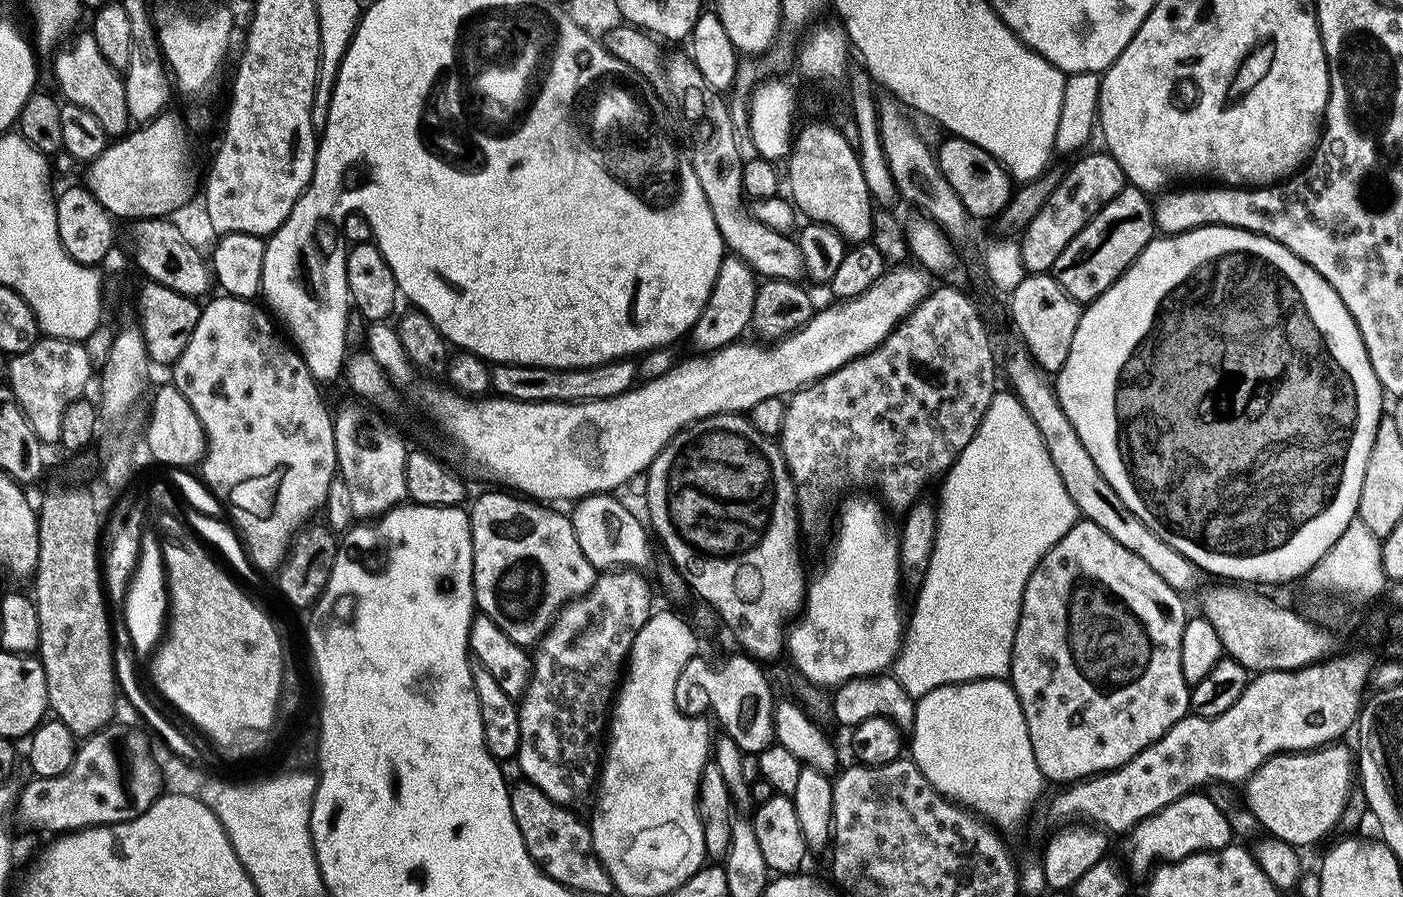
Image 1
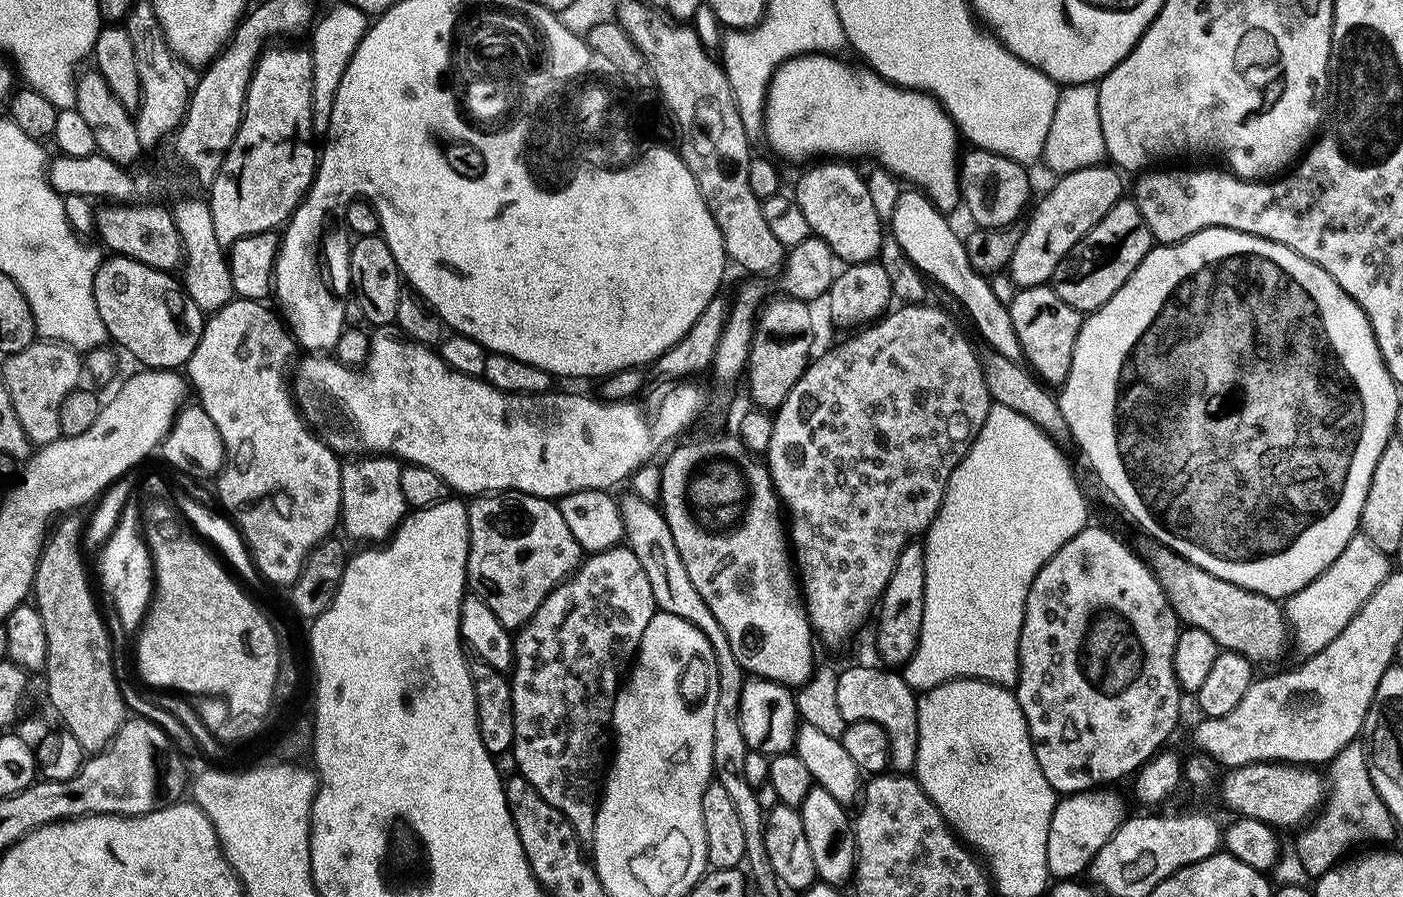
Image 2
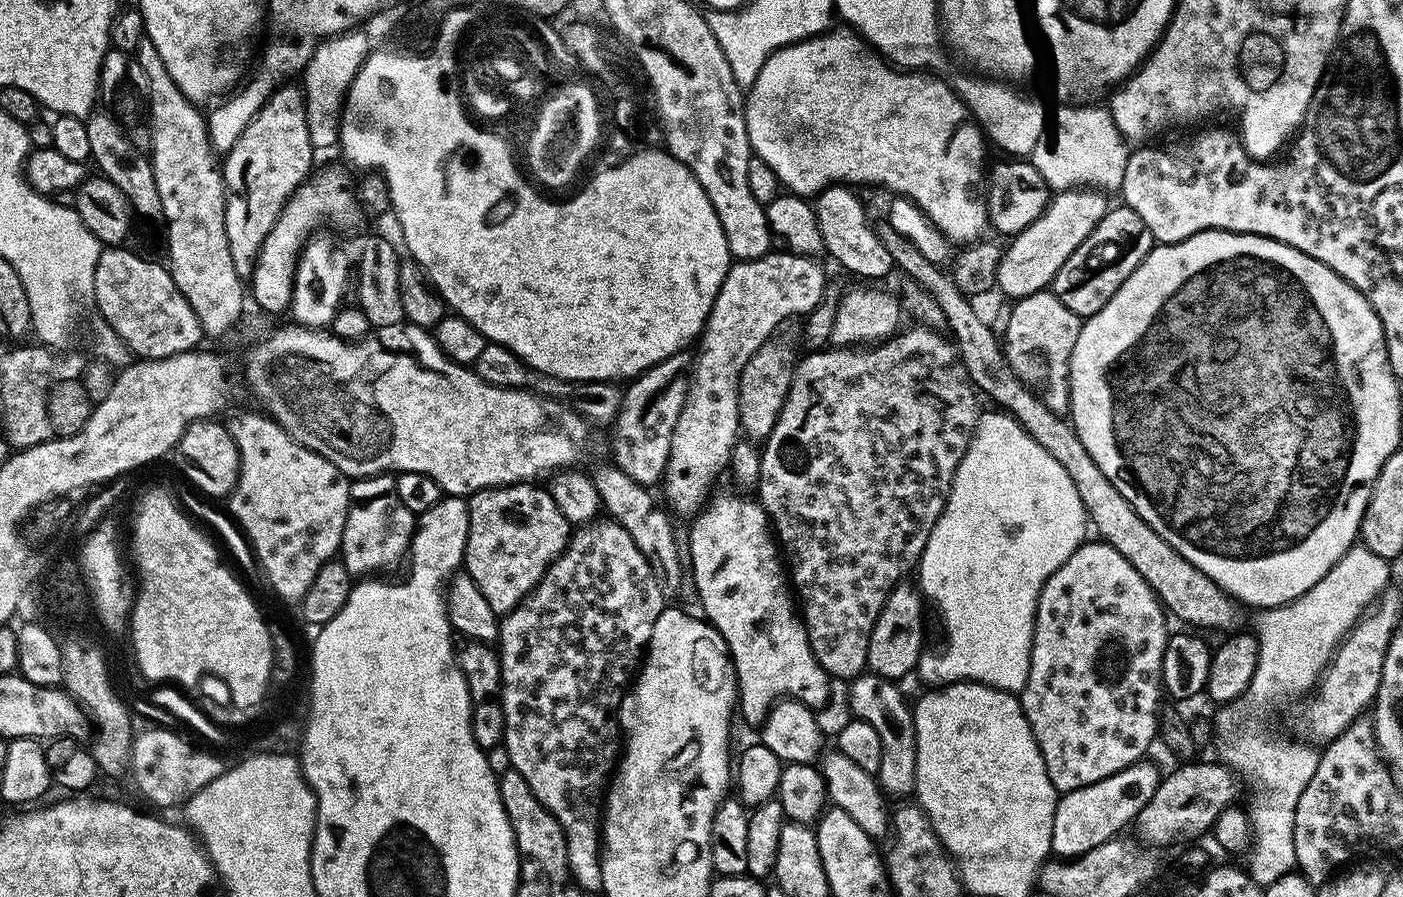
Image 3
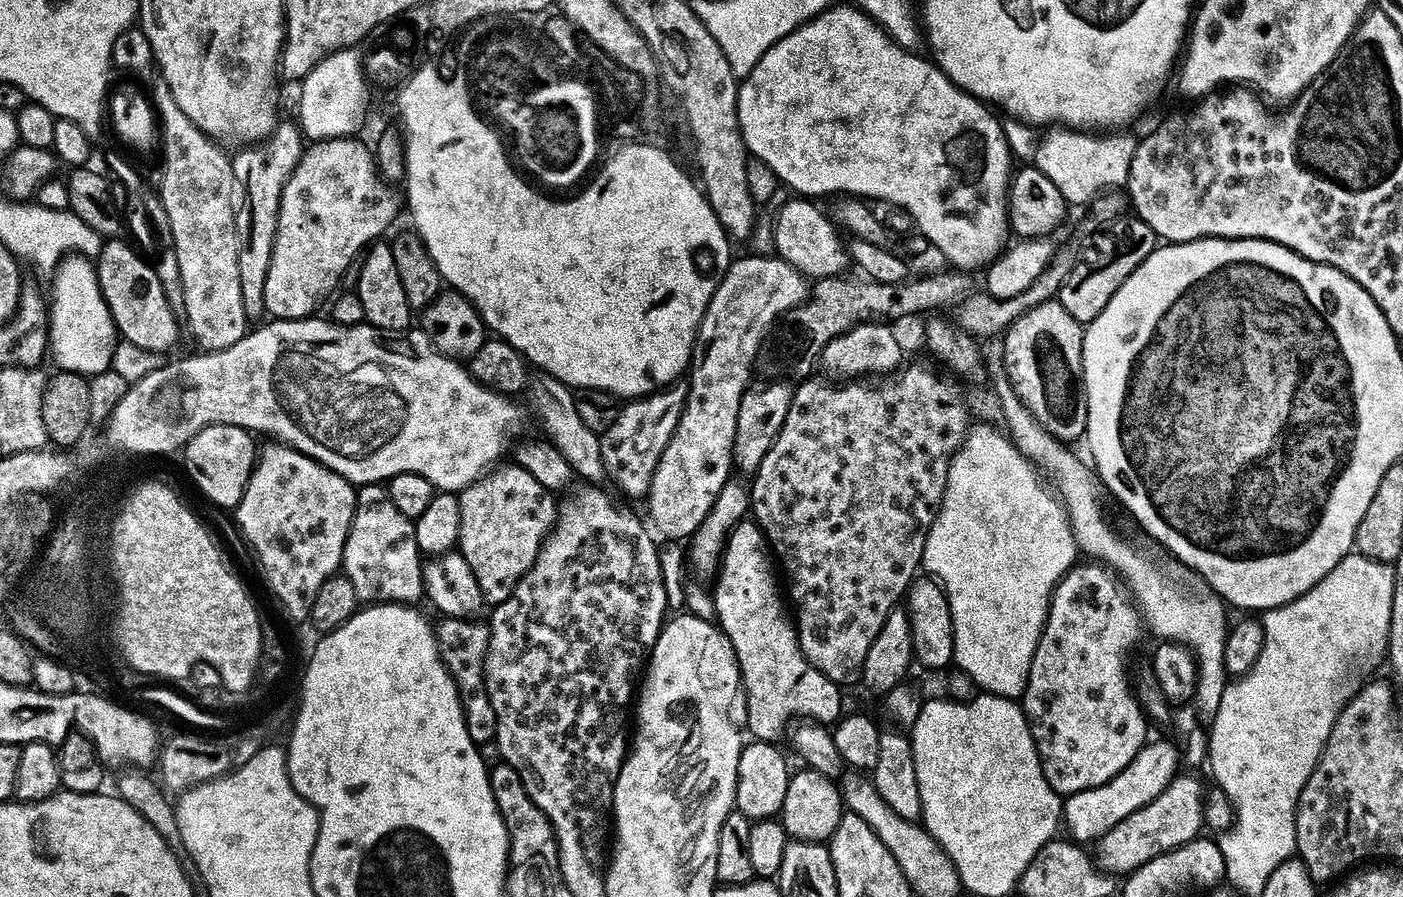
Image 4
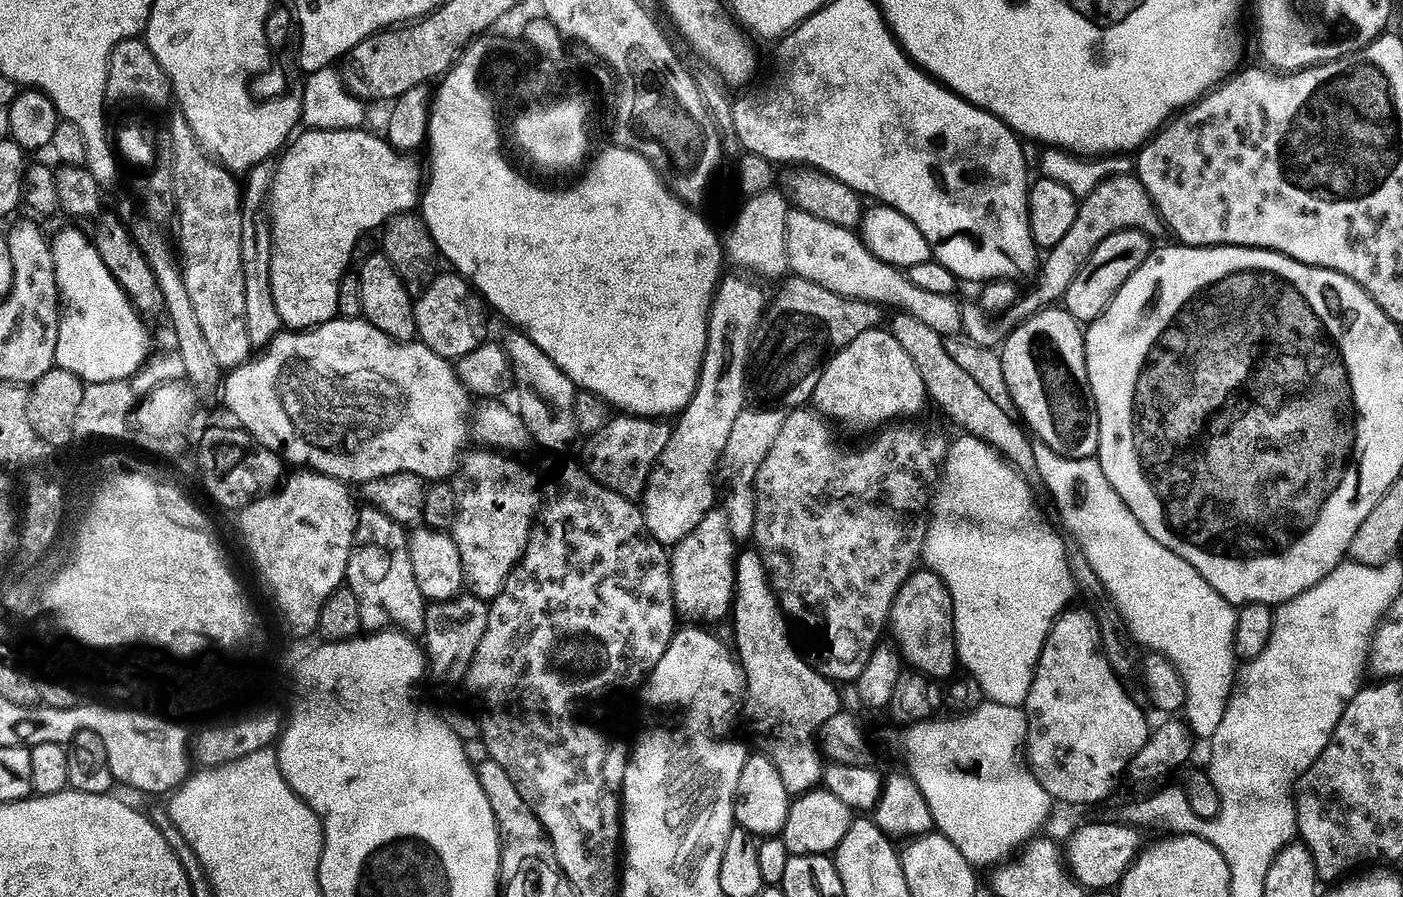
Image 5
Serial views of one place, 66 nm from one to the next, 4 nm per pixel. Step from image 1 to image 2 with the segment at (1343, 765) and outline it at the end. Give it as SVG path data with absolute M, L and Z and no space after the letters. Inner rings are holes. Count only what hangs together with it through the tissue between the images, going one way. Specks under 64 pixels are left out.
M1261 763L1233 768L1224 780L1224 800L1237 812L1237 817L1261 820L1276 830L1299 829L1321 811L1326 800L1325 777L1320 777L1316 772L1319 771L1286 763Z

